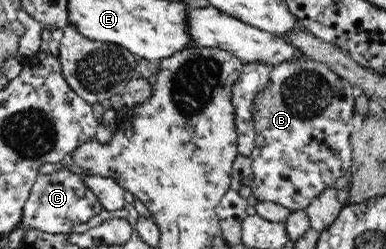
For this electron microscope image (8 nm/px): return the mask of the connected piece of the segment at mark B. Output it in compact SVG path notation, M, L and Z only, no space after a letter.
M307 58L303 61L293 61L293 63L279 64L272 69L268 85L257 93L253 105L253 122L254 122L254 150L250 153L252 173L254 182L250 185L252 194L257 201L270 201L271 203L279 203L283 207L287 207L290 211L304 210L321 192L327 188L333 188L333 183L347 175L348 170L352 166L352 133L353 115L355 109L353 108L355 95L353 95L353 85L347 80L341 79L333 71L329 70L327 65L323 65L313 59Z

